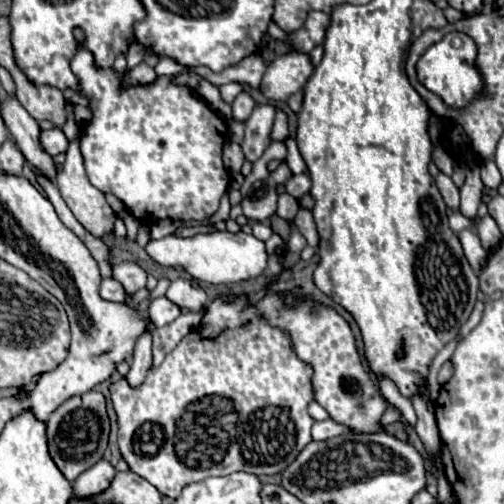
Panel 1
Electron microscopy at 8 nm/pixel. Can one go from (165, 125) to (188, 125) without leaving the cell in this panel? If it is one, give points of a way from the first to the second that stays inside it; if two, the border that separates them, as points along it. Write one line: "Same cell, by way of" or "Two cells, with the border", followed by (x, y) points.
Same cell, by way of (173, 119)

